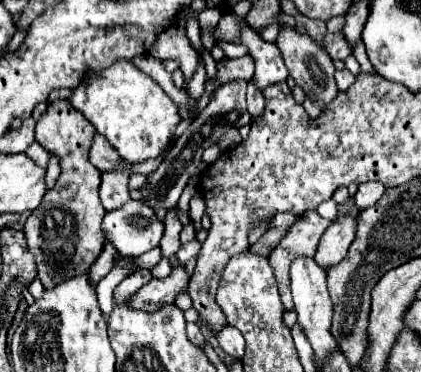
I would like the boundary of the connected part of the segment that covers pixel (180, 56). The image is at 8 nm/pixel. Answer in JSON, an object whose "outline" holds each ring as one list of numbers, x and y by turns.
{"outline":[[177,19,171,27,167,27,155,41,155,45,149,49,149,53,155,57,155,59,175,59,181,63,181,71,183,71,183,77,185,77,185,83,187,79,193,77,197,65,199,65,199,53,193,49,193,45,189,43,187,35,185,35,185,25,187,25,187,19]]}

